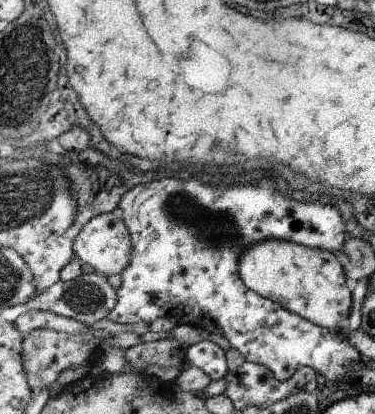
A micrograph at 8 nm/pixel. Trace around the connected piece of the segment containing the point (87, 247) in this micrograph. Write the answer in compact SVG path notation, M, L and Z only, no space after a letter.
M114 213L108 215L98 215L90 219L74 239L74 257L80 261L82 267L88 267L90 271L98 275L116 275L122 273L130 265L130 255L132 255L132 239L130 231L124 225L122 219L118 219Z

